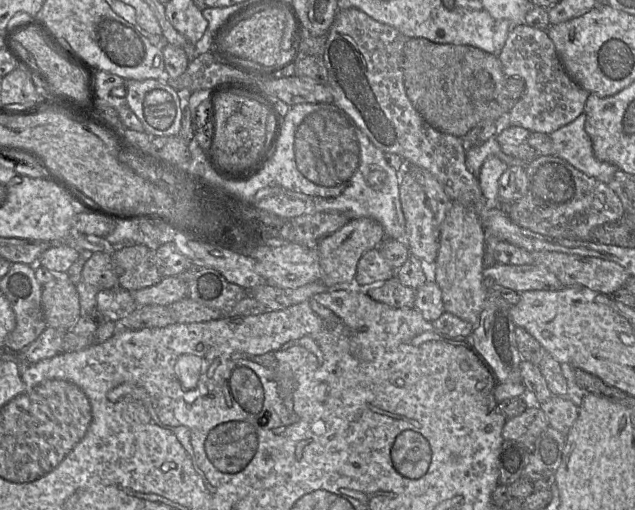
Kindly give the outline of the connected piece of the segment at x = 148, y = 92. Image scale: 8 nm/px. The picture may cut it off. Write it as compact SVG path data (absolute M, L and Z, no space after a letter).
M126 80L126 103L140 120L144 131L152 137L179 135L184 97L169 86L166 80Z

